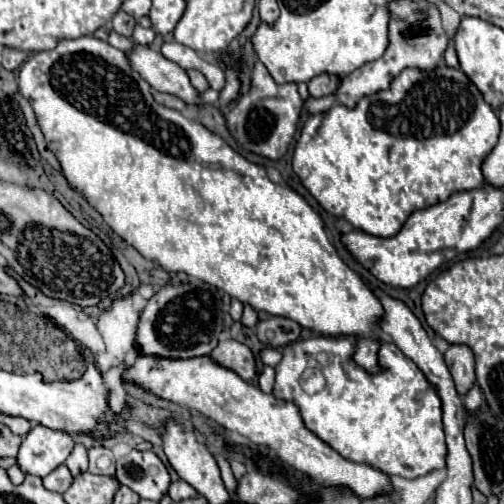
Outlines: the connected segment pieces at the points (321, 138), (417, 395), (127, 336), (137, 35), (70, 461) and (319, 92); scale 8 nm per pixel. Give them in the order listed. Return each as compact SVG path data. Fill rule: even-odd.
M447 65L433 71L403 69L389 89L363 97L355 109L333 105L325 113L311 115L295 145L293 171L331 215L347 219L369 235L393 237L413 211L447 201L457 191L481 187L485 181L481 163L495 147L499 131L493 107L461 69Z
M309 337L283 347L283 359L275 367L277 375L275 375L273 395L277 399L295 403L305 427L349 461L365 463L387 475L399 475L405 479L415 479L435 469L443 469L447 457L447 445L441 419L443 415L441 399L437 395L437 389L427 381L425 373L411 359L407 359L395 343L389 341L381 341L379 347L381 371L377 375L371 375L361 365L357 365L353 361L353 353L355 353L355 339L351 337L325 337L325 343L323 337ZM323 353L327 355L325 363L319 361L319 355ZM307 367L321 367L327 379L325 389L319 391L317 395L307 395L299 385L299 377Z
M117 297L99 315L97 329L105 341L105 351L97 353L97 367L105 373L109 367L123 365L135 351L139 313L133 307L133 297Z
M137 25L135 27L135 33L133 33L133 41L137 43L137 45L153 45L153 41L155 41L155 31L153 29L145 29L145 27L141 27L141 25Z
M75 445L75 449L71 451L71 455L67 457L65 465L69 467L69 471L73 475L79 475L79 473L87 471L87 449L83 445Z
M321 73L317 77L313 77L309 81L309 93L313 97L325 97L329 93L333 93L339 85L339 77L337 75L329 75L329 73Z

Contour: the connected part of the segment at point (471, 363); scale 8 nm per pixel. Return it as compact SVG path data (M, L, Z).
M449 345L445 351L445 363L451 371L459 395L465 395L475 383L475 359L467 345Z

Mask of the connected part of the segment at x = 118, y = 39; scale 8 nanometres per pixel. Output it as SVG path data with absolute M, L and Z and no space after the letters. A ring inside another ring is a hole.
M111 31L111 35L109 35L109 43L111 43L113 47L117 47L117 49L123 49L125 53L129 53L129 51L131 51L131 45L133 45L131 39L127 39L127 37L123 37L123 35L117 35L115 31Z

